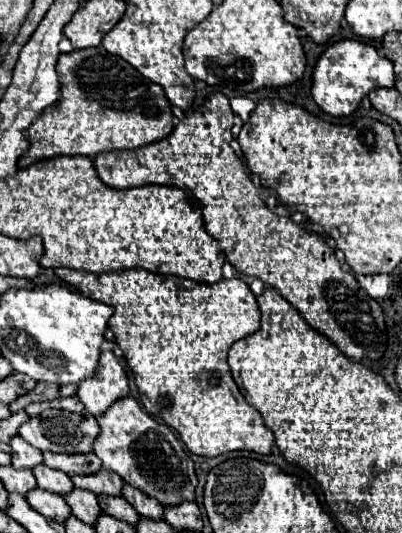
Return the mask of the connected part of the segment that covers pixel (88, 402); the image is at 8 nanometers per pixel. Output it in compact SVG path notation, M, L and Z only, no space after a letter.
M103 351L103 363L99 365L99 375L87 379L79 385L77 397L93 417L101 417L113 403L129 395L129 379L121 361L113 351Z

